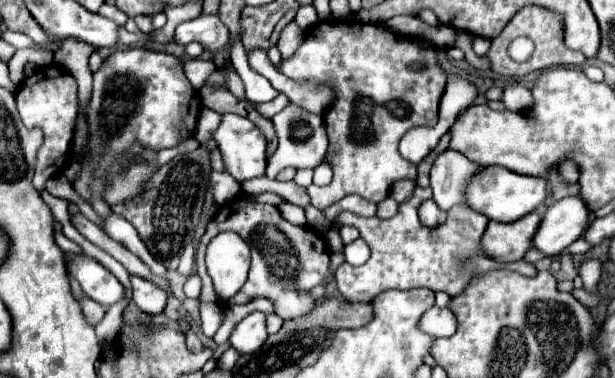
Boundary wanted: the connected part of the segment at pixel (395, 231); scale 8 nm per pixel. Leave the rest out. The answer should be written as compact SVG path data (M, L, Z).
M416 187L412 197L400 203L398 213L390 219L380 217L358 217L354 213L340 213L336 217L338 226L354 225L360 231L362 239L372 239L372 257L364 265L350 265L342 263L336 269L336 283L338 291L344 295L346 301L356 303L370 303L378 293L388 289L408 291L414 287L426 287L432 291L444 291L450 297L462 293L462 289L470 283L472 277L484 275L492 269L510 269L518 271L520 275L532 277L536 275L536 267L526 261L516 263L498 263L488 259L480 251L480 237L488 225L488 219L466 205L454 205L448 211L448 219L444 225L436 229L426 229L418 221L418 205L426 199L432 198L432 189Z

